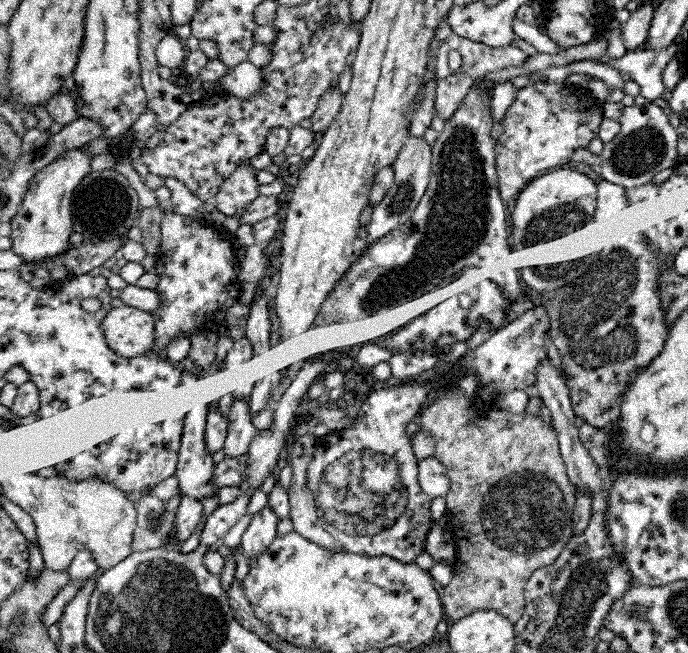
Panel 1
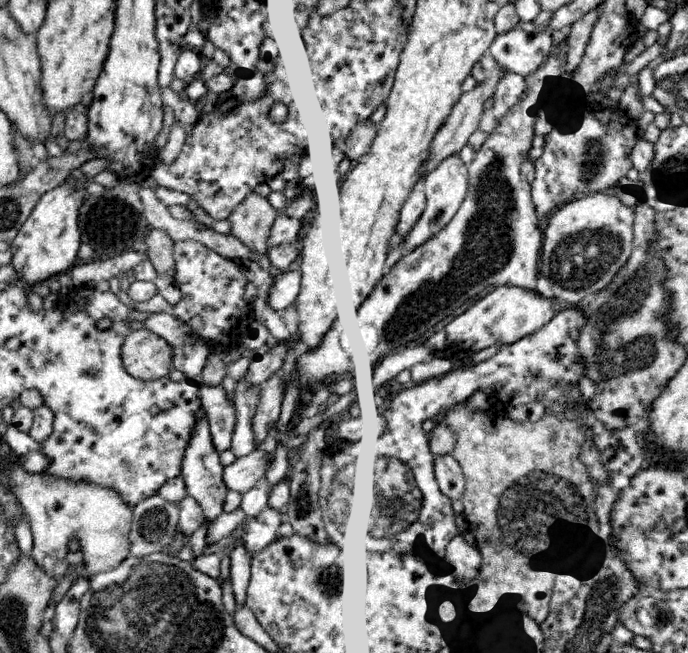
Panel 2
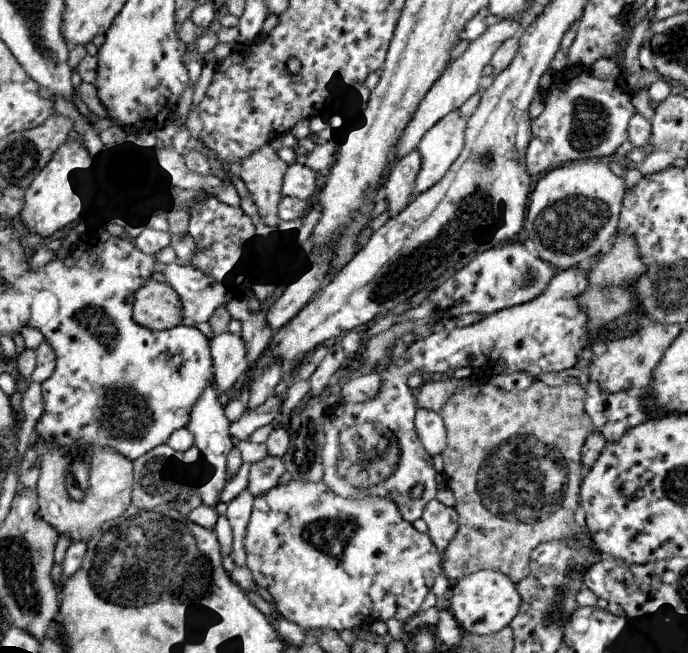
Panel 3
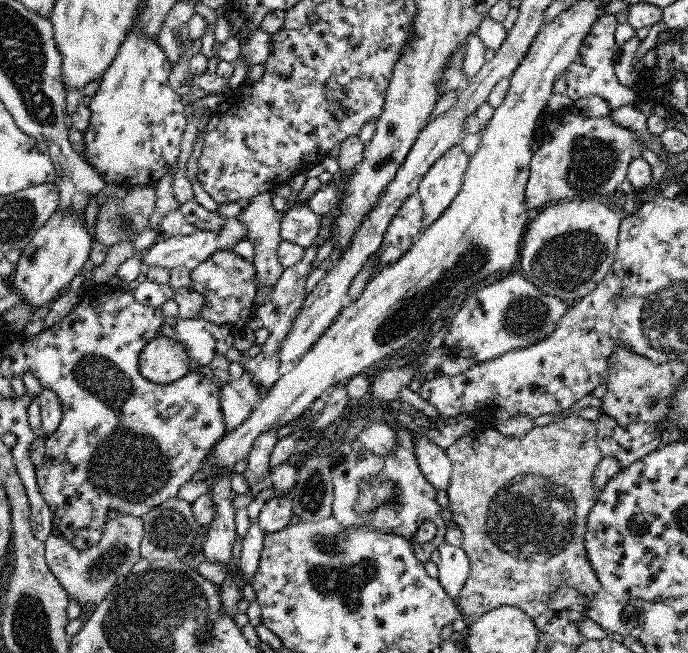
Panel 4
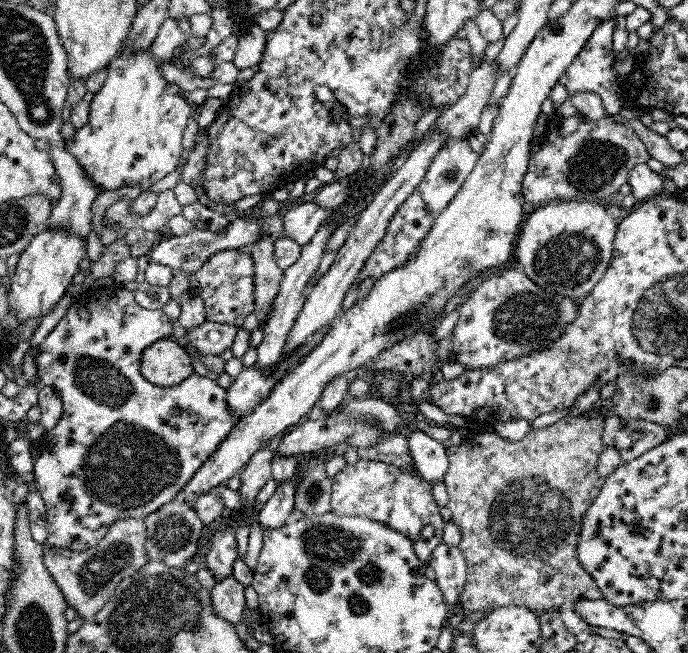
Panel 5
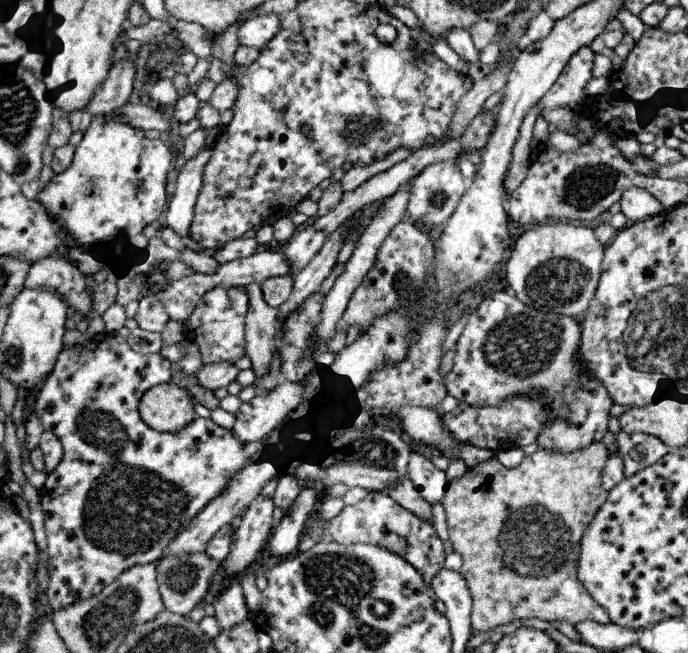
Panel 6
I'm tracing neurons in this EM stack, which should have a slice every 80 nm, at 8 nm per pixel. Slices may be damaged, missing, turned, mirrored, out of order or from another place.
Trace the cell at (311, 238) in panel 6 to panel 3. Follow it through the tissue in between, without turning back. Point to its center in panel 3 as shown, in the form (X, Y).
(300, 181)

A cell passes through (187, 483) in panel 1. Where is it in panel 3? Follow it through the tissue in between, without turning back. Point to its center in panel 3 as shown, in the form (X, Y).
(212, 430)

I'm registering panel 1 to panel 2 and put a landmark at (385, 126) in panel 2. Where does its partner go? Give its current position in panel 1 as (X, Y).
(349, 105)

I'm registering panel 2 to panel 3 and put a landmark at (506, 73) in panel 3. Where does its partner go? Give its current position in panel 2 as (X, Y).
(509, 111)

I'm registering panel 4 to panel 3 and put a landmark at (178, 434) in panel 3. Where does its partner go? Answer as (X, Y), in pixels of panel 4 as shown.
(186, 484)

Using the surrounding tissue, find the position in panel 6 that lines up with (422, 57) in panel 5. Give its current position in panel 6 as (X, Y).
(404, 86)

